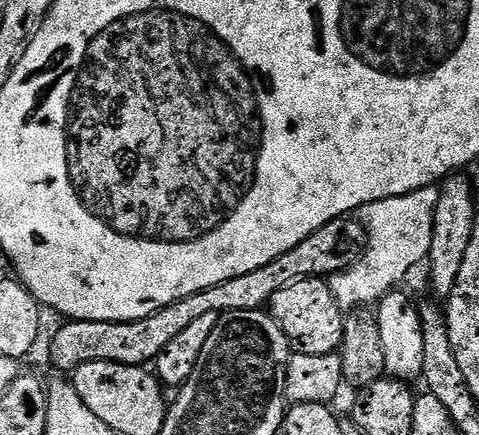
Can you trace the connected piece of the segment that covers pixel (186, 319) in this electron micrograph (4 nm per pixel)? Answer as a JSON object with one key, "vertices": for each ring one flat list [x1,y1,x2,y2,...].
{"vertices":[[347,215,329,221,320,227,308,239,296,243,292,251,272,259,272,263,264,263,256,271,248,271,248,275,236,275,236,279,228,279,224,283,216,283,216,287,208,287,196,295,188,295,152,315,139,321,71,321,67,320,54,333,50,341,50,357,58,369,73,371,84,363,107,361,108,363,124,363,125,365,149,366,195,319,209,313,231,313,232,311,252,311,262,309,284,287,302,281,305,277,329,279,334,273,349,269,362,258,366,250,366,232,357,216]]}

